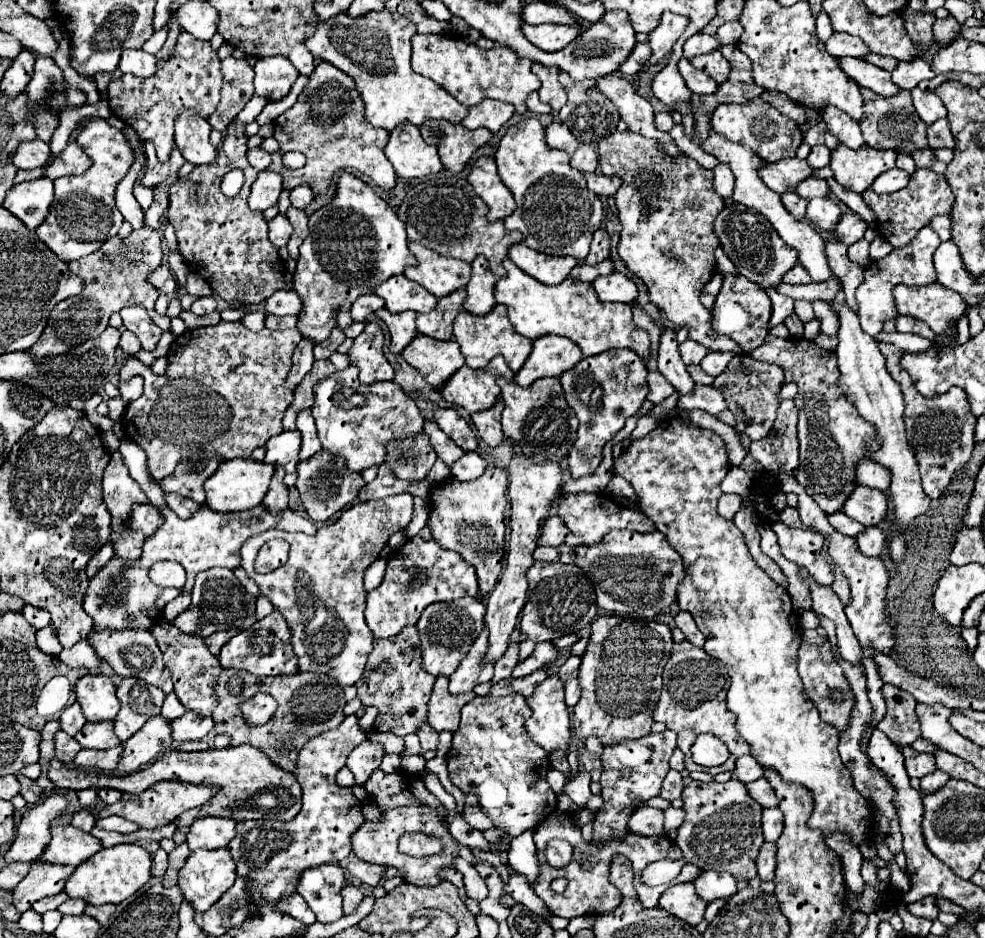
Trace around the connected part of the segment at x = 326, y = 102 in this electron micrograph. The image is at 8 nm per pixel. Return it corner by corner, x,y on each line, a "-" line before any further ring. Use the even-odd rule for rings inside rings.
321,62
309,76
309,84
299,94
295,106
281,114
273,124
273,136
279,142
281,150
273,154
273,162
267,170
279,172
283,176
283,186
287,190
307,184
315,194
327,194
333,174
343,168
353,168
369,176
383,190
391,190
395,186
395,170
383,154
383,148
389,142
389,132
385,134
385,130
375,130
365,120
363,100
359,98
353,80
335,66
-
291,150
303,152
307,156
307,164
301,170
289,170
283,166
281,154

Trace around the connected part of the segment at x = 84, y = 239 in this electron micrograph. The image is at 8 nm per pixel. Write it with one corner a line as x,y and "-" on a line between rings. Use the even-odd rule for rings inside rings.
89,116
81,120
81,126
83,128
77,132
75,142
83,148
93,164
81,176
65,176
53,180
55,198
51,202
47,218
35,230
39,238
65,262
93,254
103,246
103,242
107,242
107,238
117,234
123,216
115,206
115,190
135,162
135,154
123,132
109,126
105,118

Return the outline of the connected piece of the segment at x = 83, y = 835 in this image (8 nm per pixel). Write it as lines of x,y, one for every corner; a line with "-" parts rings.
53,826
51,842
47,846
47,852
43,852
41,860
79,866
99,850
103,850
101,840
91,836
89,832
83,832
75,826

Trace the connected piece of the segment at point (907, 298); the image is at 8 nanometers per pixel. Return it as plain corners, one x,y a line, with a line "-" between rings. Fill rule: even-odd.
937,282
919,288
901,284
893,290
893,296
899,314
921,318
935,334
941,336
953,336
955,330
951,330
951,326
967,314
967,302
963,296

